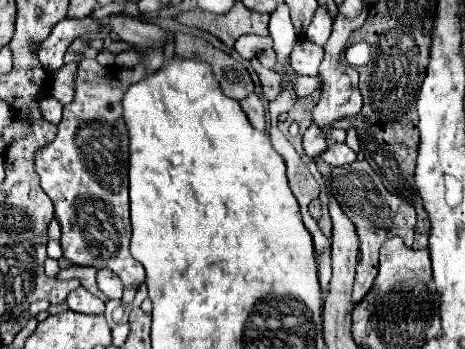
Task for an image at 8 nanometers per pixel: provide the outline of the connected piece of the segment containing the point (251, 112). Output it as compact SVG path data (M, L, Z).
M251 93L251 95L247 95L247 97L245 97L243 101L239 101L239 103L241 103L241 107L243 107L247 119L251 121L251 125L253 125L257 131L265 131L265 109L263 109L261 99L259 99L255 93Z

